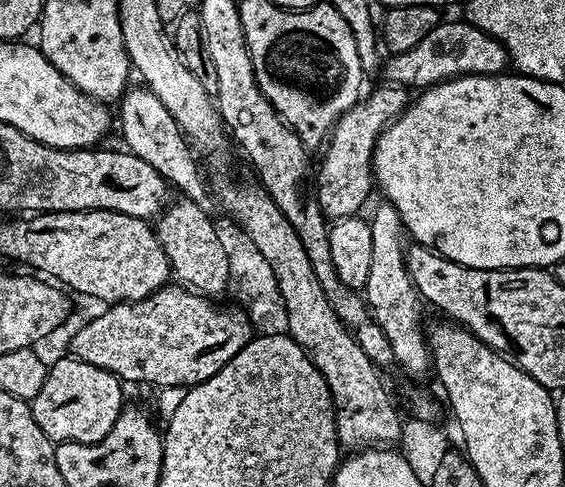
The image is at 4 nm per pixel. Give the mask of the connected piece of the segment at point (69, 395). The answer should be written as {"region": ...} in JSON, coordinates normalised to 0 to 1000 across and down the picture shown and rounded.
{"region":[[[113,729],[106,741],[90,741],[80,786],[73,786],[73,803],[55,821],[55,850],[65,860],[65,877],[80,885],[87,903],[110,910],[135,906],[145,914],[163,914],[186,893],[207,869],[211,850],[221,838],[218,825],[219,784],[202,774],[179,754],[165,754],[165,745],[140,741],[135,733]]]}

